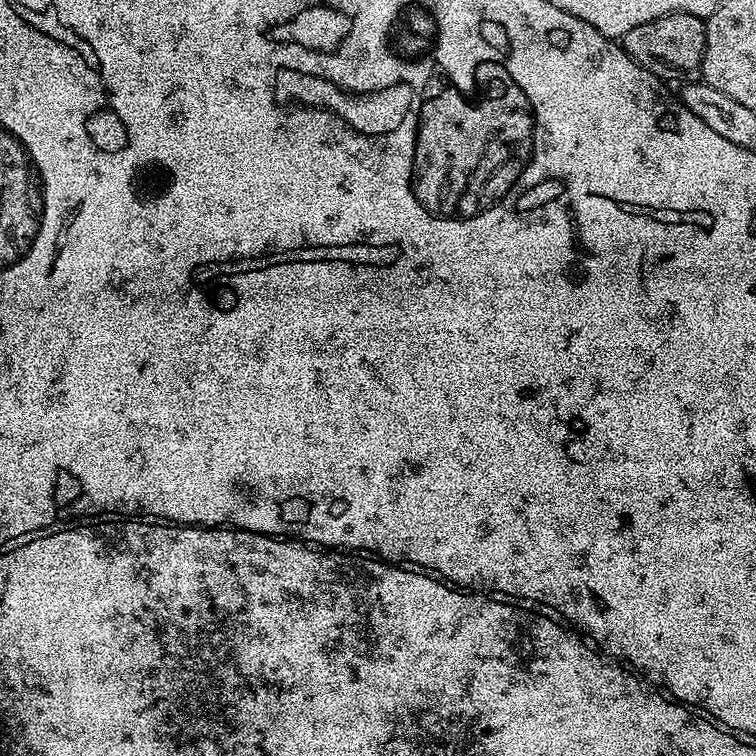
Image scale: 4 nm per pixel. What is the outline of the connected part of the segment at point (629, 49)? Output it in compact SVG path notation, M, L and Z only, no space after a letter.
M668 12L650 22L642 22L642 26L634 26L634 30L623 36L622 47L631 60L638 62L638 66L642 66L659 80L692 82L700 76L706 46L704 25L705 21L694 14Z

